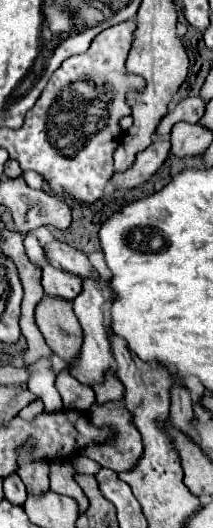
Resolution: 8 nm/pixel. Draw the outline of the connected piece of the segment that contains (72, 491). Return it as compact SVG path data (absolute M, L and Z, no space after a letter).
M49 462L49 484L51 484L51 490L57 492L57 494L65 494L65 496L71 496L79 502L79 512L85 512L87 508L87 500L83 498L85 494L81 492L81 488L77 486L75 482L75 468L73 464L63 464L63 462Z

